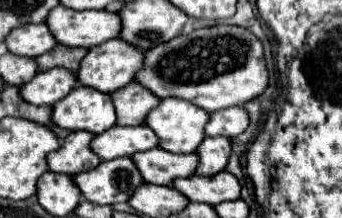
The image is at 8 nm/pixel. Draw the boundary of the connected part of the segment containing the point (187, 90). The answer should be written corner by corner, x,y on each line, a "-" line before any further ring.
215,24
209,28
181,34
171,42
159,44
145,54
145,66
137,74
137,82
155,96
183,98
207,112
231,106
243,106
265,92
269,72
263,54
263,42
241,26

